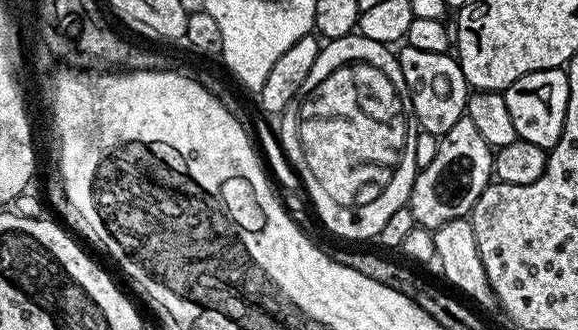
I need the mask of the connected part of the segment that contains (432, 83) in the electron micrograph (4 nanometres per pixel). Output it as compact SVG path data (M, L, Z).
M405 43L397 53L397 62L407 83L413 115L418 126L426 133L438 135L451 131L451 127L455 127L455 123L459 123L459 119L466 116L465 104L471 96L469 84L465 81L456 56L435 51L419 51L419 47L411 47Z

